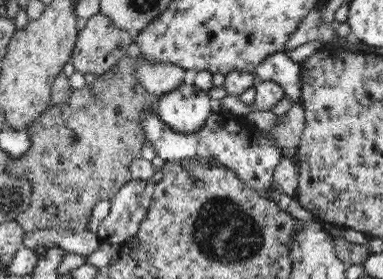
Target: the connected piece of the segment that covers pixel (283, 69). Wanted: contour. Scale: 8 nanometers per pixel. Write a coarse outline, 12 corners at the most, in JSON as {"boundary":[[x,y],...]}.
{"boundary":[[287,52],[260,63],[258,80],[280,84],[293,103],[301,99],[301,67]]}

